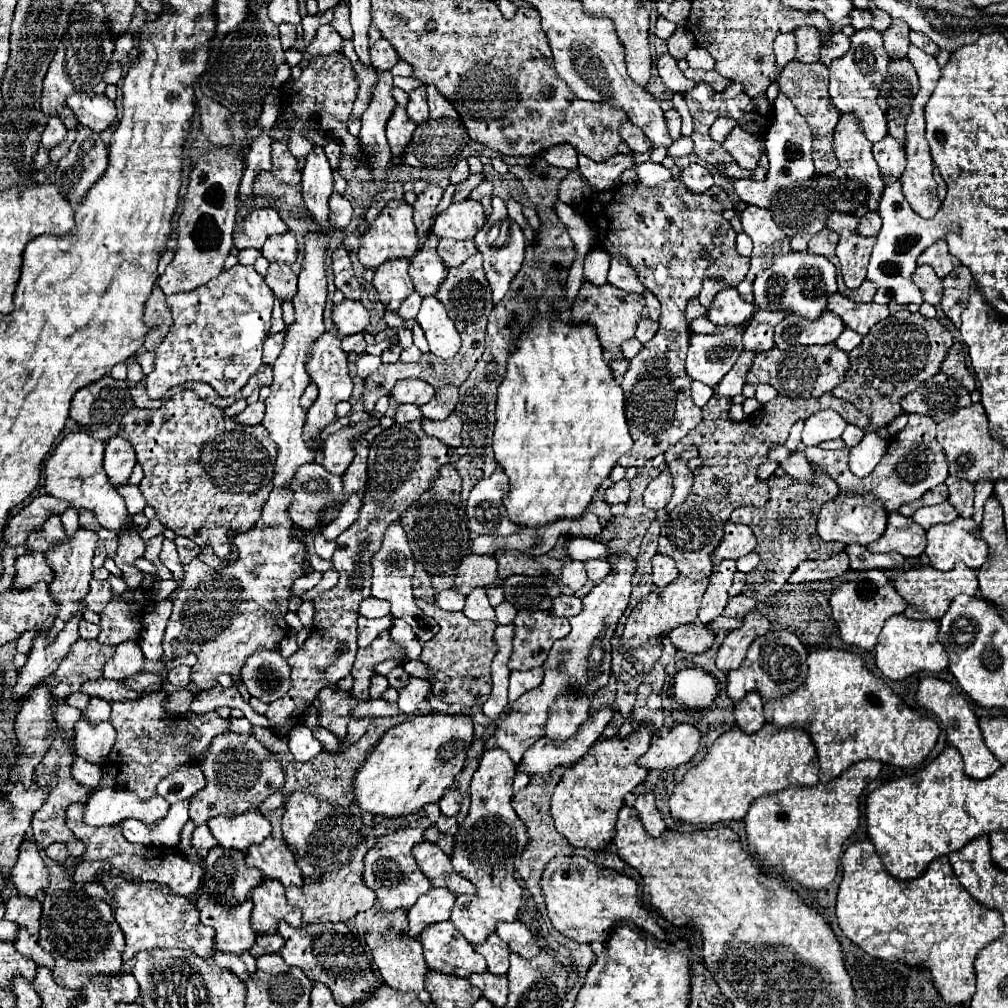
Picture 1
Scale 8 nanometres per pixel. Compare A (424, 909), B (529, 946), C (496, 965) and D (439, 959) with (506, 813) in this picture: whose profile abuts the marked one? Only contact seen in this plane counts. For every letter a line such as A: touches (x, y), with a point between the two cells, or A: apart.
A: touches (452, 908)
B: touches (503, 921)
C: touches (486, 940)
D: touches (461, 933)

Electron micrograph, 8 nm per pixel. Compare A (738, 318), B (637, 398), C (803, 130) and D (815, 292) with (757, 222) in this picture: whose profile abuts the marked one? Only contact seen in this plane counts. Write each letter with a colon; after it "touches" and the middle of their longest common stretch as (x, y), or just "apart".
A: touches (741, 297)
B: touches (749, 265)
C: touches (758, 206)
D: touches (755, 279)

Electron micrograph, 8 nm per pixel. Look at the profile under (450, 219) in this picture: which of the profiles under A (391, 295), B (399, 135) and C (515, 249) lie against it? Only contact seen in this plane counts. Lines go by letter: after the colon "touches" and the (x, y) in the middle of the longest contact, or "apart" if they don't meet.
A: apart
B: apart
C: touches (479, 229)

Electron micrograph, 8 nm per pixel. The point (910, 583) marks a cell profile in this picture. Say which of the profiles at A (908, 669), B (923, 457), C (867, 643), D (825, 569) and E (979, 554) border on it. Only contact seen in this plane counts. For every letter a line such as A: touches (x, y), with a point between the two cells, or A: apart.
A: touches (919, 620)
B: apart
C: touches (900, 596)
D: apart
E: touches (952, 568)

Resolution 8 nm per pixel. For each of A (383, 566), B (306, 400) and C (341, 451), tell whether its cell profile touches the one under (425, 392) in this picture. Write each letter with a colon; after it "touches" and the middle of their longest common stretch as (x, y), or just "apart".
A: apart
B: apart
C: apart

